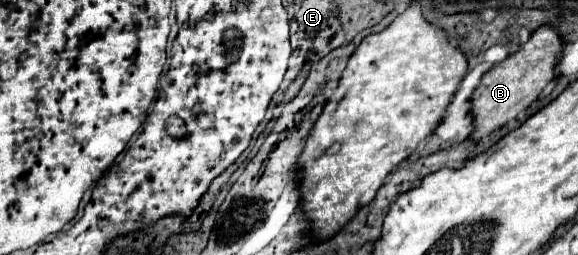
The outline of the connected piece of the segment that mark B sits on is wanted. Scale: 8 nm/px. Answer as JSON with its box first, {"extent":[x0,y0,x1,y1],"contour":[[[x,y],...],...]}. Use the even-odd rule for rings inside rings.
{"extent":[470,27,562,141],"contour":[[[540,27],[534,31],[530,41],[514,55],[492,67],[476,87],[476,91],[470,97],[470,113],[474,119],[474,131],[470,135],[472,141],[480,141],[482,137],[490,135],[492,131],[500,129],[508,121],[516,119],[516,115],[530,107],[532,101],[536,101],[542,91],[554,81],[554,67],[558,63],[558,55],[562,53],[562,39],[552,27]]]}

